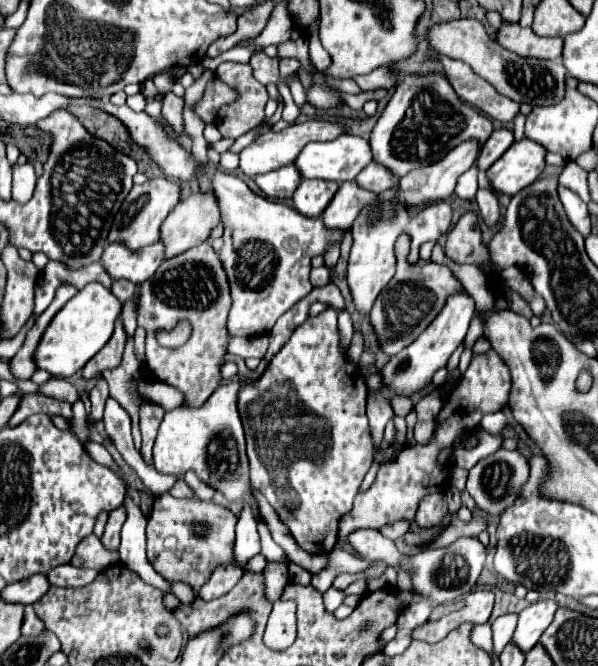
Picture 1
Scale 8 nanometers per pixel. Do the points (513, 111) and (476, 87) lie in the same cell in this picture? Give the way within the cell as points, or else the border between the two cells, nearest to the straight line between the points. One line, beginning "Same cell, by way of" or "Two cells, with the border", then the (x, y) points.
Same cell, by way of (494, 105)

